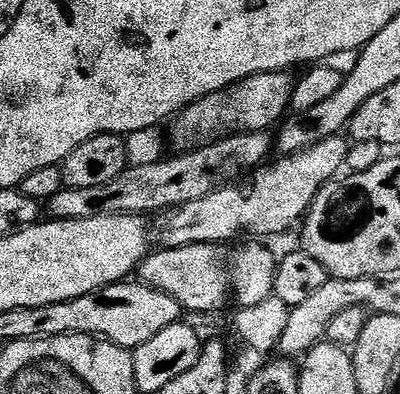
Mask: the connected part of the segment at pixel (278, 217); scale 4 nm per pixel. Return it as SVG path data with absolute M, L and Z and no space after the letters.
M344 136L328 137L298 153L278 156L272 163L260 166L252 174L253 186L246 197L241 197L237 189L218 187L203 199L195 199L195 203L160 214L156 218L157 229L155 225L156 244L163 249L217 245L221 241L235 240L241 229L245 233L254 233L257 239L287 232L308 213L318 191L342 172L346 148Z

